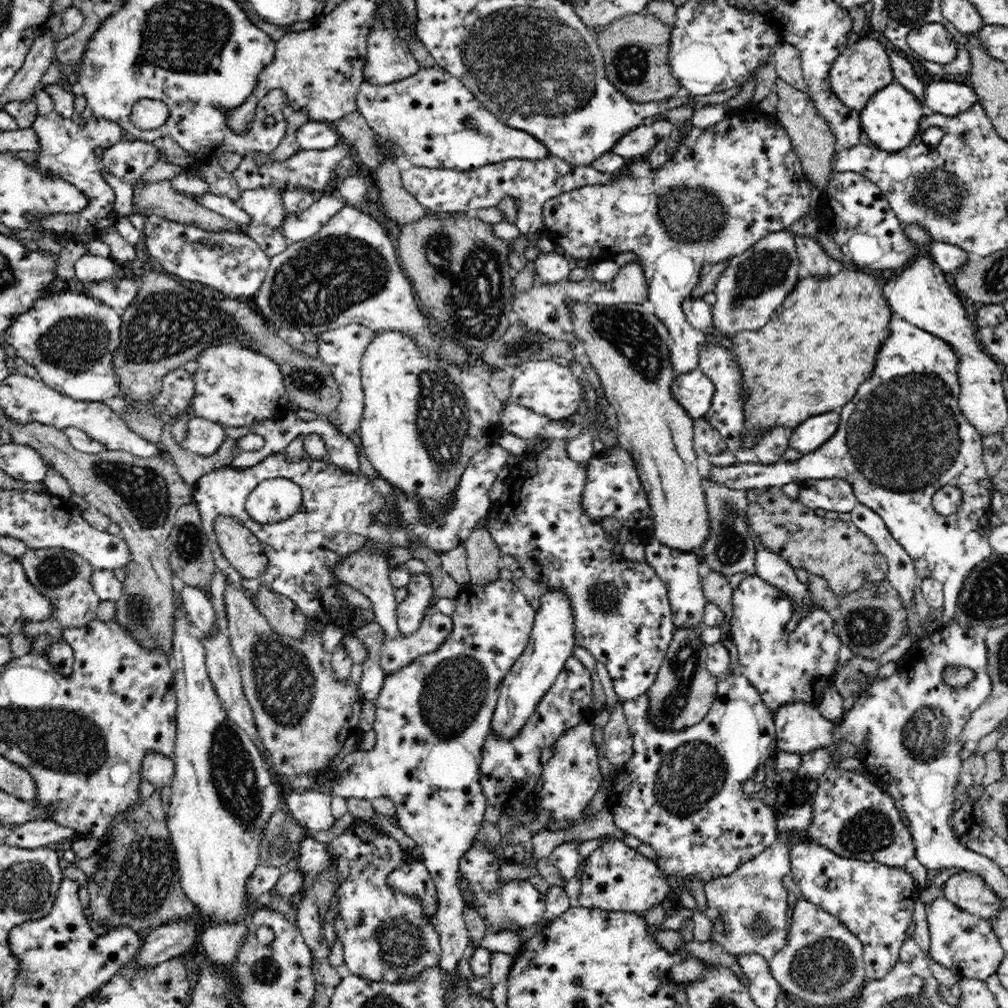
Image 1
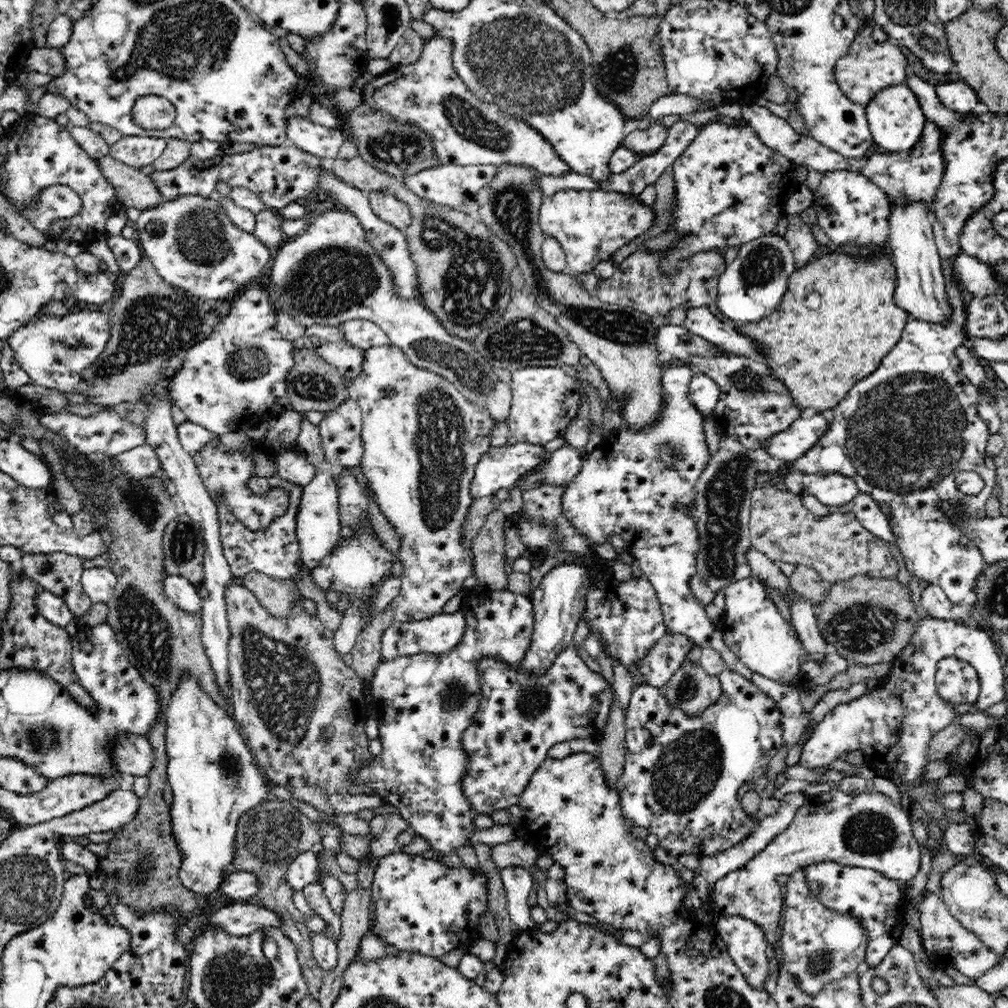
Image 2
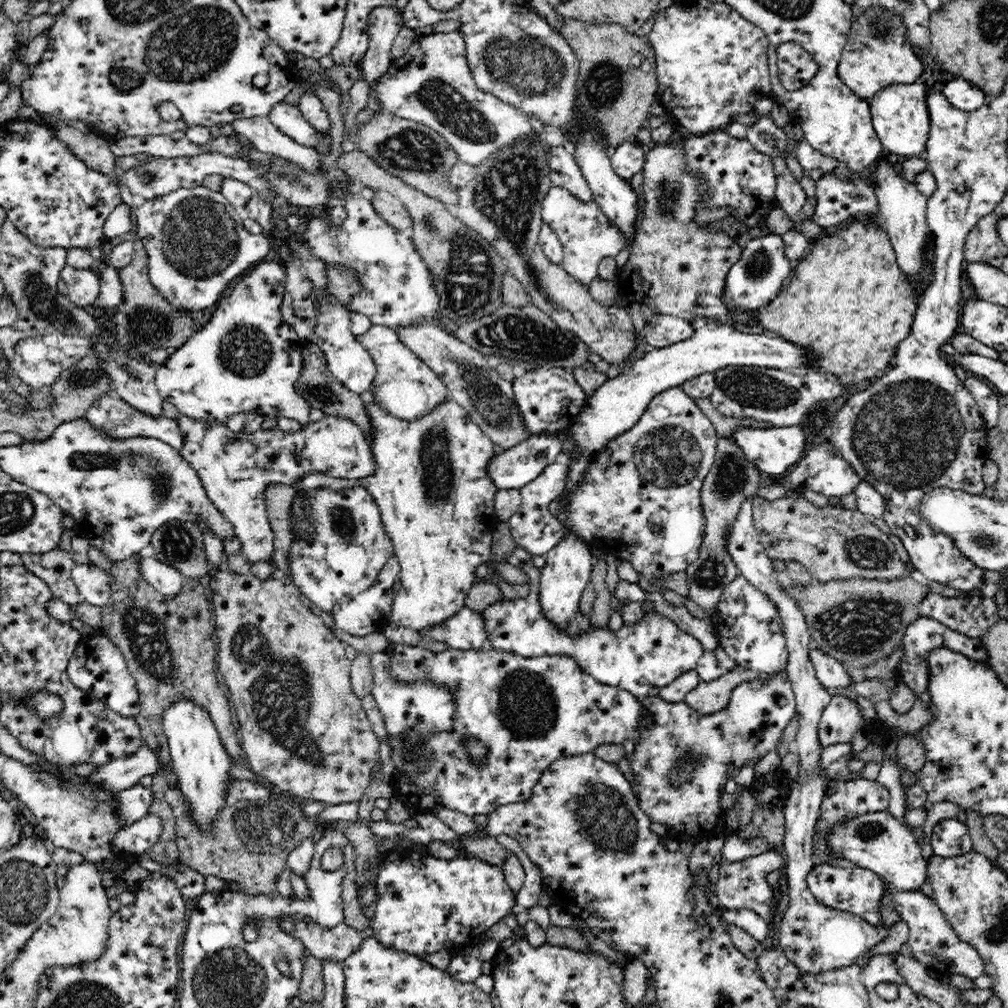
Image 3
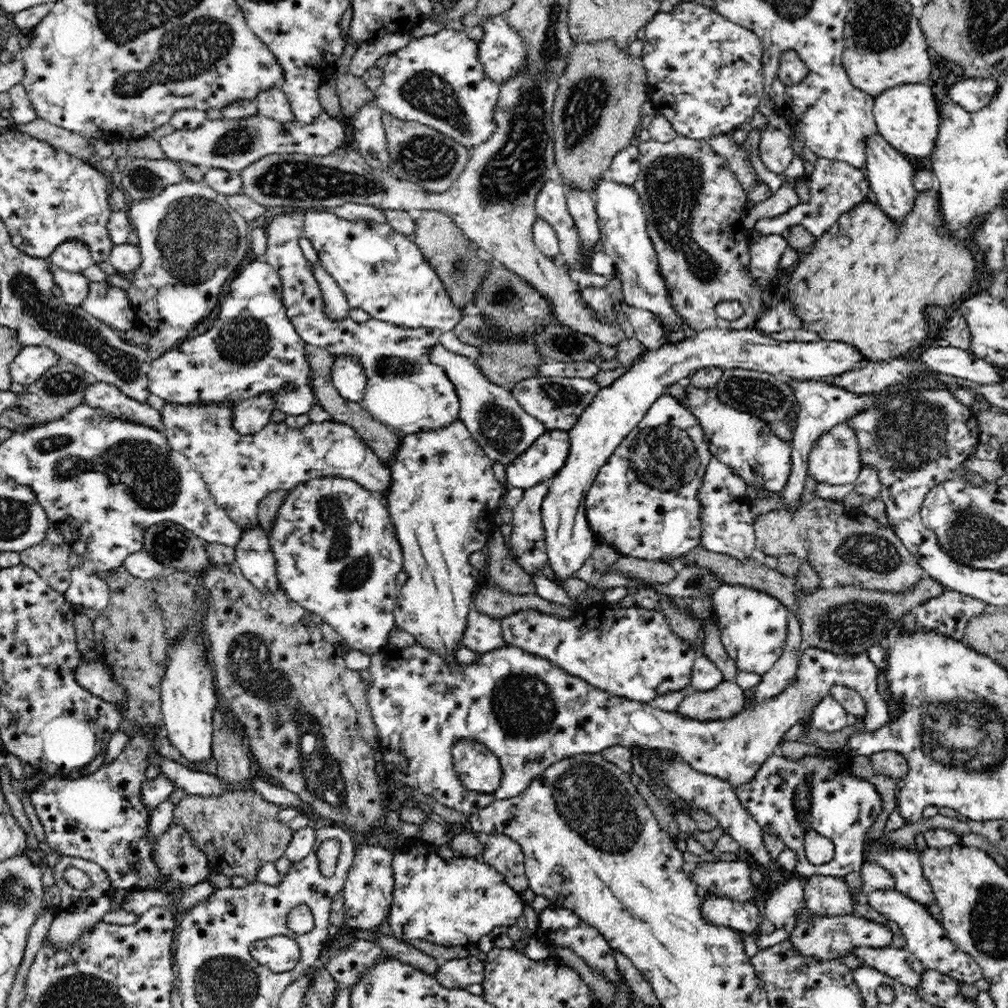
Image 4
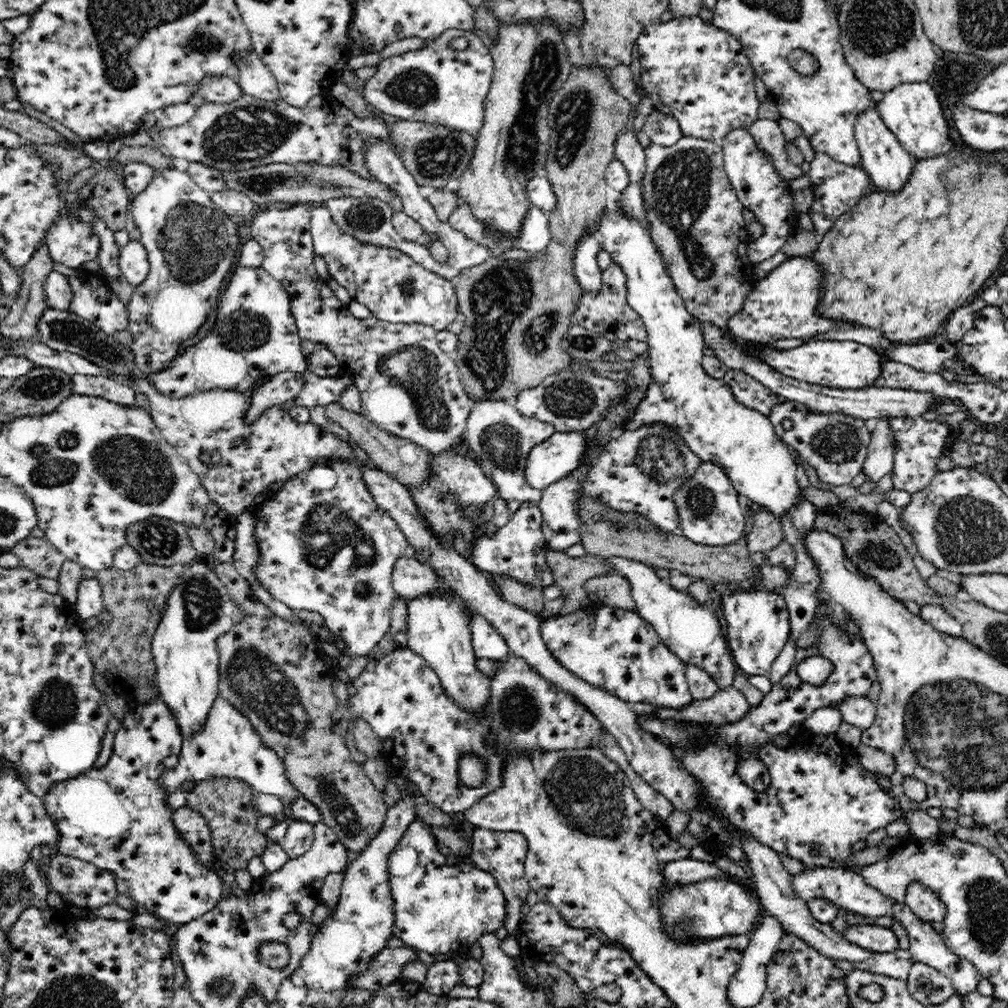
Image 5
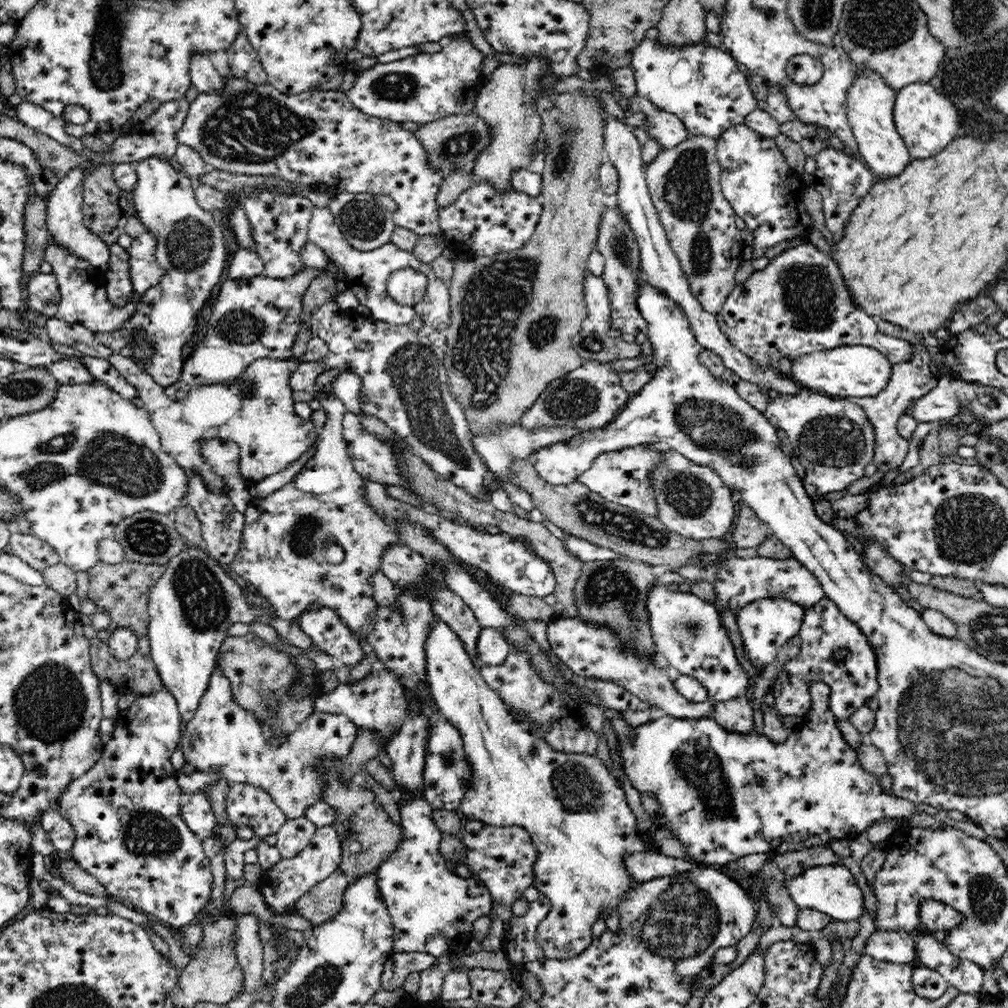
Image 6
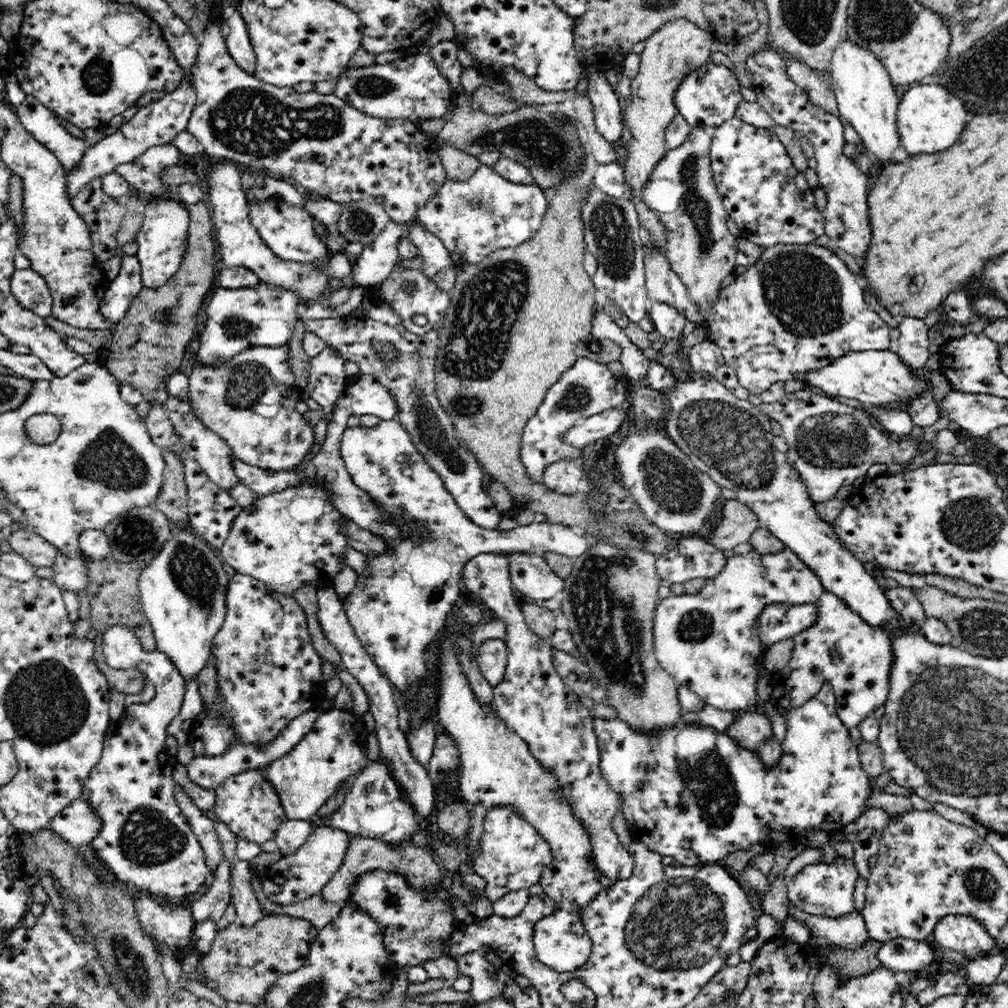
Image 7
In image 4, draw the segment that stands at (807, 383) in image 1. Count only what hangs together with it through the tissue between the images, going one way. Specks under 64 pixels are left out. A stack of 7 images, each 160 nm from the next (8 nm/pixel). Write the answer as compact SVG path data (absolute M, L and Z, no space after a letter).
M932 186L930 190L920 190L919 194L914 196L910 212L904 218L900 218L900 220L899 218L888 217L884 210L880 210L874 204L862 203L862 206L858 205L854 207L854 210L842 214L840 219L826 231L826 234L816 238L816 242L812 245L812 250L806 254L805 258L797 261L787 273L790 282L786 286L786 295L790 297L790 301L797 308L797 316L803 320L805 328L816 332L820 340L846 341L848 344L855 345L867 357L867 360L872 362L901 358L904 352L910 350L912 346L920 344L926 338L924 328L928 326L928 320L930 320L926 316L926 308L930 308L930 306L940 308L940 306L954 304L970 288L970 282L974 280L974 274L976 274L976 258L974 258L974 254L968 248L964 248L964 242L955 234L951 234L950 229L946 227L947 222L945 222L943 204L941 204L942 198L943 196L938 191L938 186Z

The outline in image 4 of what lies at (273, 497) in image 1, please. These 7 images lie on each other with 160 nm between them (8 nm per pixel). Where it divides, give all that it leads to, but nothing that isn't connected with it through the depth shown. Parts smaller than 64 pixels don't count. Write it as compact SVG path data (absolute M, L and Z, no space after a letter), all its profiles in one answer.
M197 401L196 404L165 403L161 411L161 426L169 445L186 455L207 484L215 503L240 525L242 530L250 526L259 526L257 504L268 493L296 488L313 477L347 477L378 494L382 499L388 498L391 486L391 469L373 450L364 444L352 427L334 420L321 423L310 422L302 428L290 428L283 421L268 422L260 432L251 435L240 434L232 422L235 401Z

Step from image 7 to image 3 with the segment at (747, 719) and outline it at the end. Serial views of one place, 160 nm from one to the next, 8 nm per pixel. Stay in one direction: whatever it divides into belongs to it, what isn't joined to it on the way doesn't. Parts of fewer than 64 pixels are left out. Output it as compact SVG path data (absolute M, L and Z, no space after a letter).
M737 665L734 670L727 672L720 679L712 682L700 682L698 686L686 694L684 702L695 714L712 715L722 711L731 703L735 688L744 682L752 680L766 680L771 675L758 674L757 672Z

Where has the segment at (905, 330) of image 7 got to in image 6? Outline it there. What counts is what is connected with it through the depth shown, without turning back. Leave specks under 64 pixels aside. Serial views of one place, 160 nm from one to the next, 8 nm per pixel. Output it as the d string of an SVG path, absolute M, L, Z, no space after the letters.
M912 344L912 358L906 362L893 365L891 380L876 396L867 396L864 399L850 397L850 402L858 404L867 413L875 429L875 458L874 466L878 472L888 472L904 462L908 454L908 440L897 431L898 419L907 412L926 393L929 393L938 384L943 369L938 369L934 361L930 360L928 351L921 344Z

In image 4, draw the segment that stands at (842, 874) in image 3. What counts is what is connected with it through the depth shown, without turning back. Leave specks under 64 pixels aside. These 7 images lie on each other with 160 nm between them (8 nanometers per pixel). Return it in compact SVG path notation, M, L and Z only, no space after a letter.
M837 876L807 877L803 899L811 914L822 917L850 915L856 905L845 877Z

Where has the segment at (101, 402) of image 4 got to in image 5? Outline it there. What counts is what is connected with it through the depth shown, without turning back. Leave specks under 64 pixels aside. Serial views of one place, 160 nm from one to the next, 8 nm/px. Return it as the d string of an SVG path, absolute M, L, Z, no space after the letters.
M73 373L70 378L74 393L82 393L84 396L102 396L115 401L116 404L136 407L137 393L134 388L116 378L106 375L86 376L80 373Z

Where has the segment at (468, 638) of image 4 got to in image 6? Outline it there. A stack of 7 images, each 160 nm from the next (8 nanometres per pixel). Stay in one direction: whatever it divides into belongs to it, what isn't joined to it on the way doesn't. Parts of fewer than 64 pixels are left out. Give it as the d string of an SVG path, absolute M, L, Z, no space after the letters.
M481 628L477 640L478 659L487 669L504 664L511 645L503 634L493 628Z

